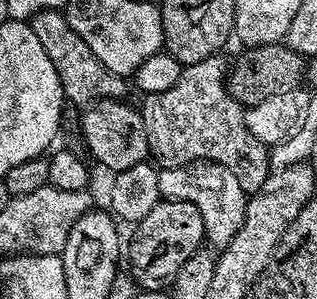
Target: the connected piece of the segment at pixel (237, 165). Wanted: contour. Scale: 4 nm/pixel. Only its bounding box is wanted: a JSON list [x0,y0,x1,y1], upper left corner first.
[140,55,268,185]

